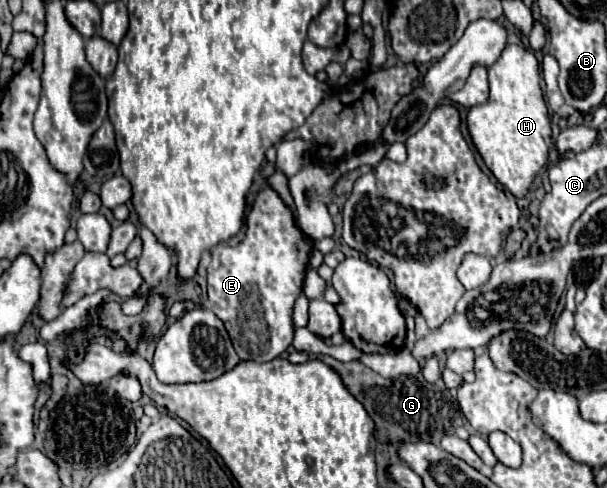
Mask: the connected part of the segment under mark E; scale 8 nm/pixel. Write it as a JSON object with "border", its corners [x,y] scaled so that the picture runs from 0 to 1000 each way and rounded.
{"border":[[[445,385],[428,389],[405,443],[405,484],[392,504],[356,504],[343,545],[346,635],[369,660],[399,742],[445,742],[481,705],[481,627],[498,602],[507,541],[507,488],[488,467],[481,434]]]}

